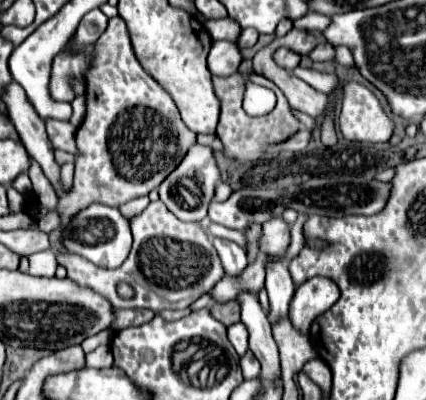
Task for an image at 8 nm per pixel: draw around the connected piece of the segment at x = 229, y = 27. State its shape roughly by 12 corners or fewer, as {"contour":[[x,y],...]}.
{"contour":[[231,17],[209,19],[205,29],[215,41],[235,41],[241,27]]}

